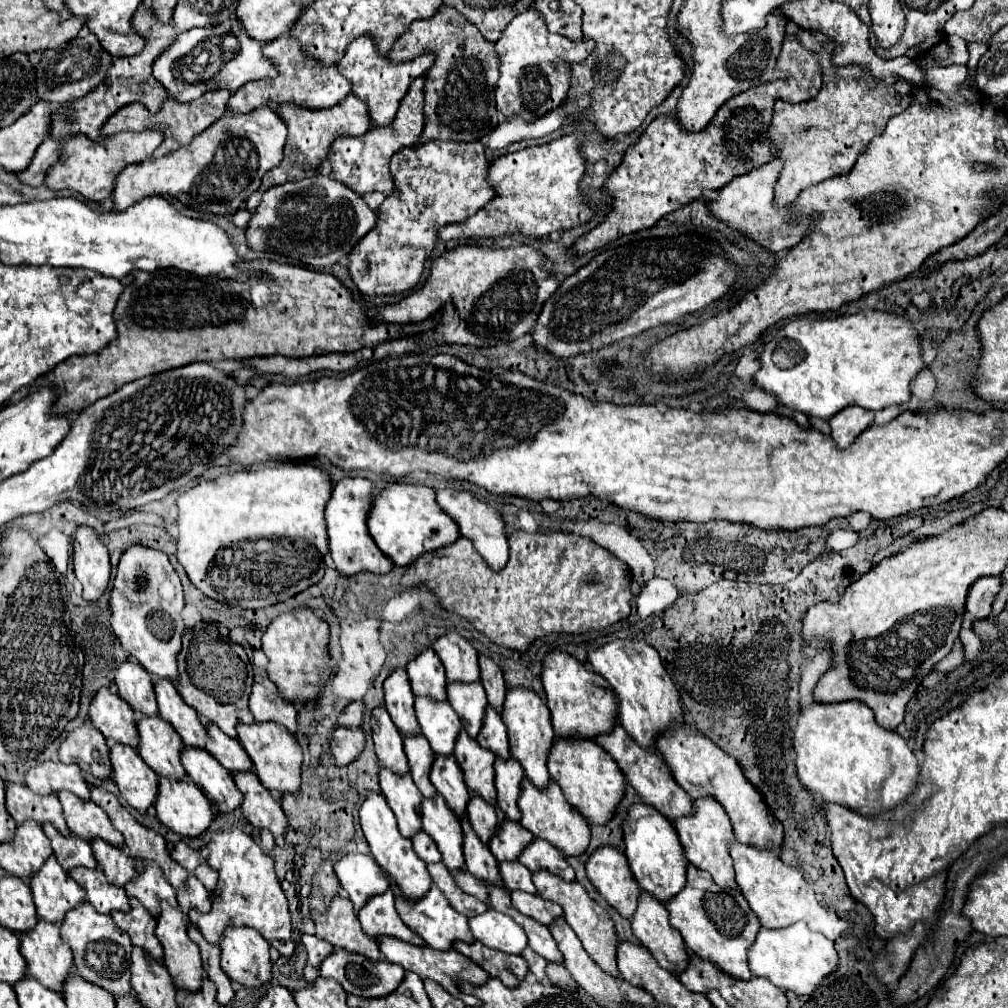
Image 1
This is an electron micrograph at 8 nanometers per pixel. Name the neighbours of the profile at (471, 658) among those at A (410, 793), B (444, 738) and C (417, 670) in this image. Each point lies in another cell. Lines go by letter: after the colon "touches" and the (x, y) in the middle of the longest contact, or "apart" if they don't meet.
A: apart
B: apart
C: touches (441, 662)

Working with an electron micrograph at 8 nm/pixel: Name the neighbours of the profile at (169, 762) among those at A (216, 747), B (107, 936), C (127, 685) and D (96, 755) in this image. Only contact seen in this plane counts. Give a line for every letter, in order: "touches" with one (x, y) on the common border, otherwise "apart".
A: apart
B: apart
C: touches (147, 714)
D: apart

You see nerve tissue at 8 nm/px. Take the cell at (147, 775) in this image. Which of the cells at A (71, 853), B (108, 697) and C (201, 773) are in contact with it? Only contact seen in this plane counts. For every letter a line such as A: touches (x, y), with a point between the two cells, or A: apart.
A: apart
B: touches (123, 744)
C: apart

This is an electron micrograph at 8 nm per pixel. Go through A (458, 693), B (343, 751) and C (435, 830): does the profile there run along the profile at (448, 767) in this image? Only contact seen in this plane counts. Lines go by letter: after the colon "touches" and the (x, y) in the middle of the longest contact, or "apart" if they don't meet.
A: apart
B: apart
C: touches (447, 805)

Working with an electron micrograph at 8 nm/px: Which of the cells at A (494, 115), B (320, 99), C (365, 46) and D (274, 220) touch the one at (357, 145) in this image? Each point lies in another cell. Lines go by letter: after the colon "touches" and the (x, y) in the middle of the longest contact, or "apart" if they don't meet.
A: touches (423, 108)
B: apart
C: touches (398, 104)
D: touches (345, 185)

